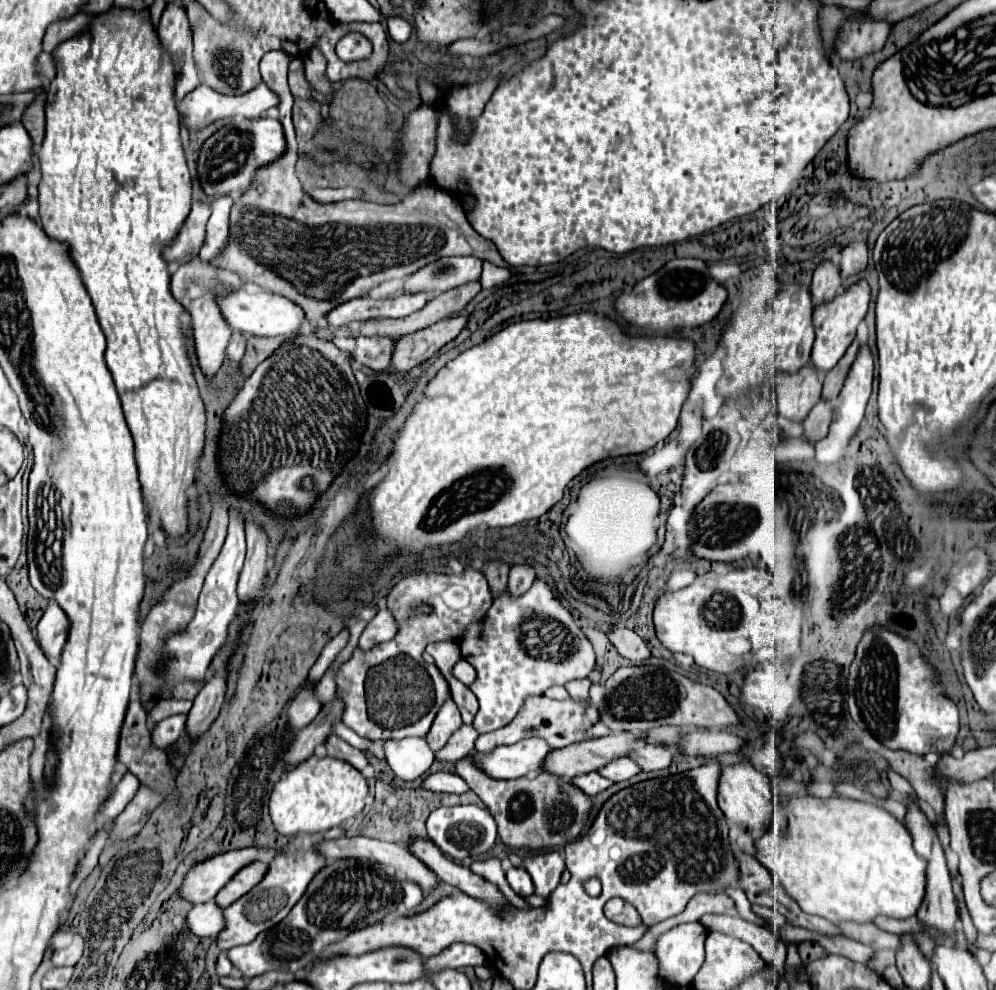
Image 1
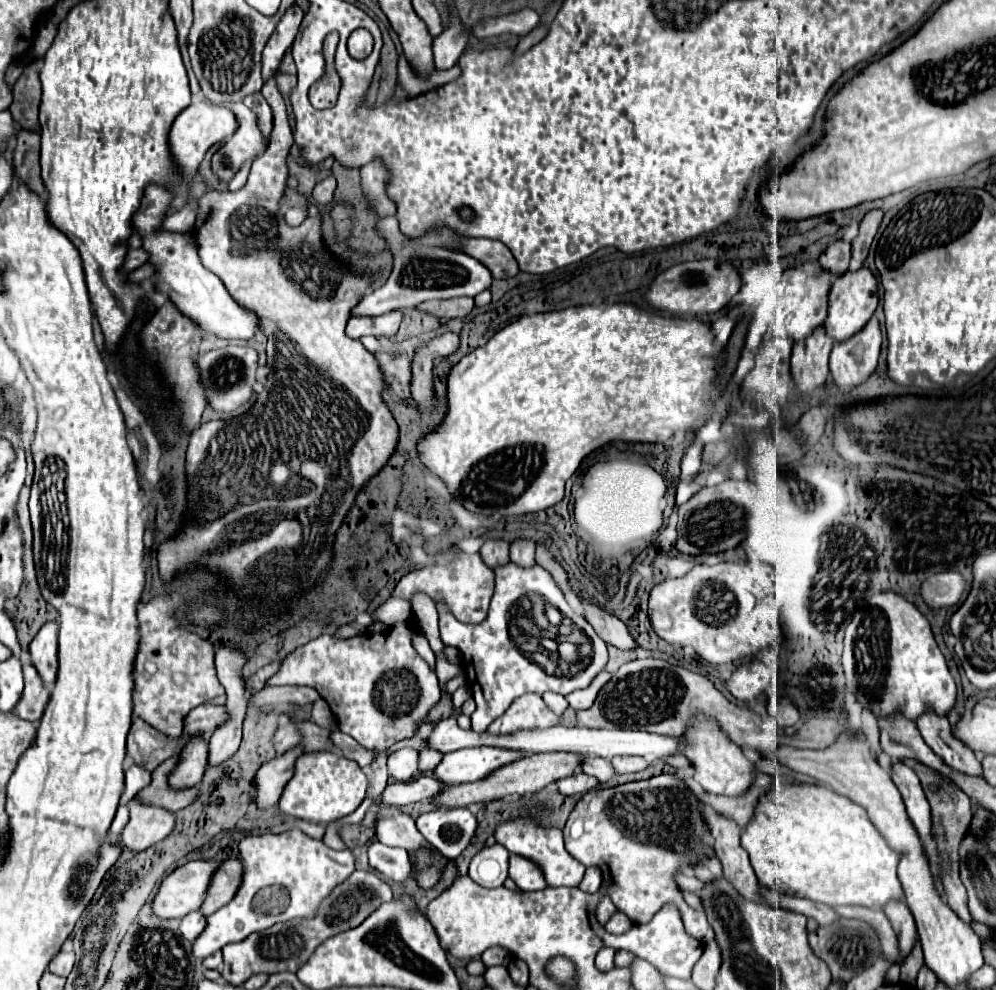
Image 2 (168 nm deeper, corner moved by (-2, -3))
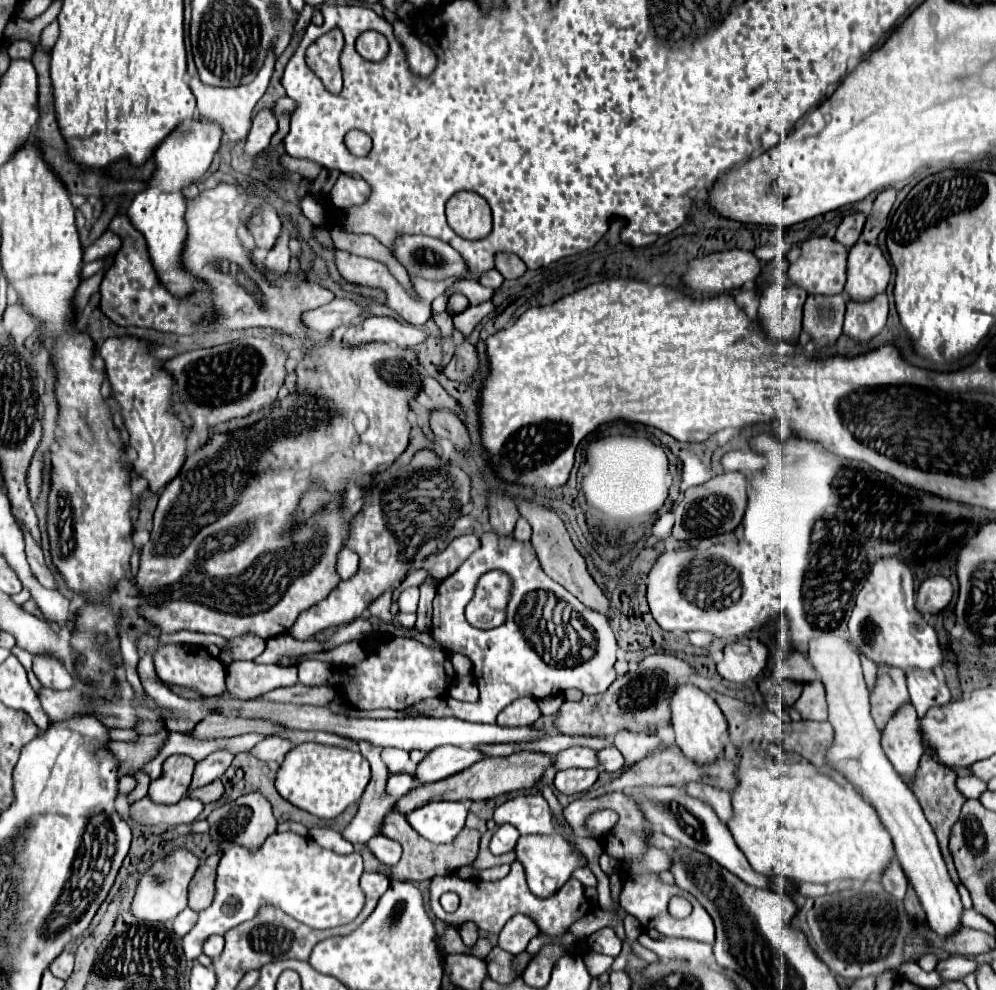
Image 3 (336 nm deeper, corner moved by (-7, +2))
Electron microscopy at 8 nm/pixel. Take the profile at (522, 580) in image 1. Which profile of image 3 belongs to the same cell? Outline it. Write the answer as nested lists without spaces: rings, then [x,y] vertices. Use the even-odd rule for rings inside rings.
[[[518,518],[516,530],[514,530],[514,540],[518,540],[518,542],[530,542],[530,536],[532,536],[530,524],[524,518]]]

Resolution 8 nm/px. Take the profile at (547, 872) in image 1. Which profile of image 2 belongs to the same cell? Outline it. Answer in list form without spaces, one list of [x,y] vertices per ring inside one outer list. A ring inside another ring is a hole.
[[[527,815],[527,817],[517,817],[517,819],[511,819],[511,821],[503,821],[495,827],[495,833],[493,837],[497,839],[497,843],[505,845],[511,853],[517,853],[517,855],[523,855],[531,861],[535,861],[543,873],[545,873],[545,879],[551,887],[577,887],[583,879],[583,873],[585,873],[585,865],[581,865],[577,859],[573,859],[565,845],[563,845],[563,833],[559,827],[545,827],[541,825],[535,817]]]

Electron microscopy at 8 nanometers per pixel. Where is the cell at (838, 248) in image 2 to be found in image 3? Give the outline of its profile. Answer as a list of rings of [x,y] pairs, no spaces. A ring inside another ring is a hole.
[[[850,214],[850,216],[846,216],[846,218],[842,220],[842,224],[838,226],[838,230],[836,230],[836,240],[838,240],[840,244],[844,244],[844,248],[850,250],[850,248],[858,242],[862,228],[864,228],[864,216],[862,216],[862,214]]]

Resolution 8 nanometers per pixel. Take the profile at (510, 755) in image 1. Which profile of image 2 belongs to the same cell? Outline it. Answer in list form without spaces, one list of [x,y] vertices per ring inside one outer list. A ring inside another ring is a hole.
[[[471,747],[445,753],[441,763],[433,769],[435,779],[449,787],[469,781],[479,781],[487,777],[487,773],[521,759],[523,753],[509,751],[509,749],[495,749],[495,747]]]

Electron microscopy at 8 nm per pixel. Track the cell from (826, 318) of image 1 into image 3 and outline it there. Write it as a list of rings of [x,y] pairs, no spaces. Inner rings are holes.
[[[856,242],[848,254],[848,280],[844,294],[850,300],[872,300],[886,290],[890,282],[890,264],[876,244]]]

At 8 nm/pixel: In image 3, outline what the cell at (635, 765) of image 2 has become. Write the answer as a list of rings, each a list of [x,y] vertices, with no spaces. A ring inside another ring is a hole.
[[[614,746],[600,750],[598,760],[600,760],[600,768],[604,768],[606,772],[618,772],[624,768],[624,756]]]

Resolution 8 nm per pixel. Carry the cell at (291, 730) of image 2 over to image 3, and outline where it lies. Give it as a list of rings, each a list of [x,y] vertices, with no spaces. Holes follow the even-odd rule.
[[[268,736],[266,740],[258,742],[254,748],[252,748],[252,754],[260,760],[276,760],[276,762],[282,762],[284,756],[288,754],[288,750],[292,750],[294,744],[286,738],[280,738],[280,736]]]

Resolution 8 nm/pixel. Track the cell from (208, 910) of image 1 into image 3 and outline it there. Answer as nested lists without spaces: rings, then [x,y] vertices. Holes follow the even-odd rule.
[[[192,908],[182,910],[182,912],[176,916],[174,924],[172,924],[174,932],[176,932],[178,936],[186,936],[186,932],[194,928],[194,924],[196,924],[196,916],[198,916],[198,912],[194,912]]]

